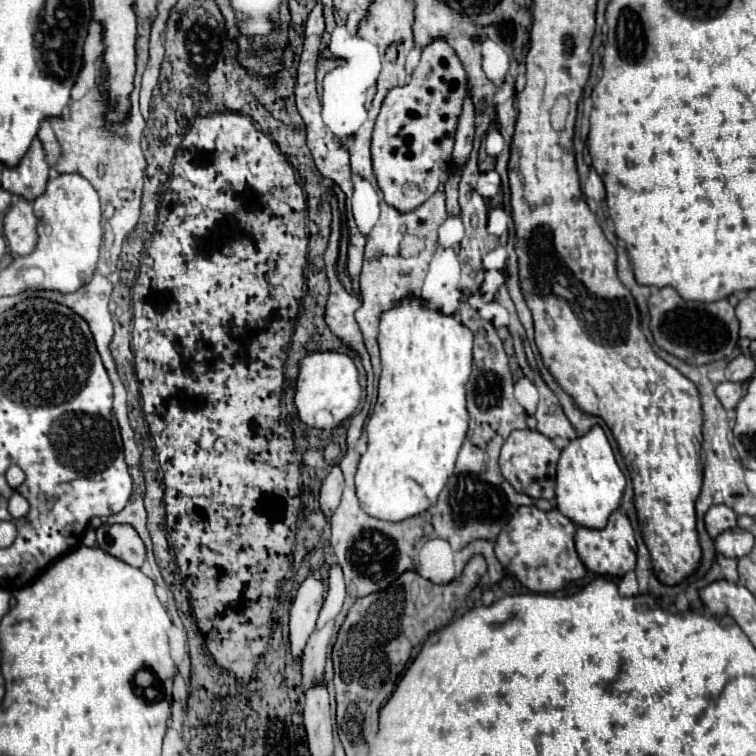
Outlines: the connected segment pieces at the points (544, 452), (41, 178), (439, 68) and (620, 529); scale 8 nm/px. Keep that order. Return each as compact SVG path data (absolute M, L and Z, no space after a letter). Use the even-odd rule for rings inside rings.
M535 429L513 431L501 449L501 457L499 457L501 475L513 485L517 493L525 493L533 499L551 501L555 497L555 467L557 467L559 455L561 451L553 445L553 441L547 435Z
M35 137L29 151L19 161L19 165L3 167L1 185L7 191L33 201L45 191L47 179L49 179L49 165L45 161L43 143Z
M445 39L427 45L411 81L387 93L373 129L371 155L383 199L399 213L409 213L423 205L445 181L465 95L467 73Z
M615 511L609 517L607 527L603 527L603 529L579 527L577 529L577 555L583 561L583 565L595 575L623 577L627 571L633 571L635 563L637 563L637 543L635 543L633 529L631 529L627 515Z

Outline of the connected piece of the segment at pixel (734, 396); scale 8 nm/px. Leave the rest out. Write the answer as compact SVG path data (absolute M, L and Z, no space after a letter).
M723 381L723 383L717 385L715 393L717 393L717 397L719 397L719 401L721 401L721 405L725 409L735 409L737 403L739 403L739 399L743 397L743 385L741 383Z

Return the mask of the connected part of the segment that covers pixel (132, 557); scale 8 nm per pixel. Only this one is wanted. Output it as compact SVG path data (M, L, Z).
M103 523L97 529L97 547L133 567L141 567L145 561L145 545L129 525Z

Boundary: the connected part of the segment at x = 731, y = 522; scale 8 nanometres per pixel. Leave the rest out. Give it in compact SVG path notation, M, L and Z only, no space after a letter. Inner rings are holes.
M727 505L711 507L711 509L709 509L709 515L705 515L705 527L707 527L709 535L715 539L715 537L719 537L723 531L737 527L737 515L735 515L735 511L729 509Z

